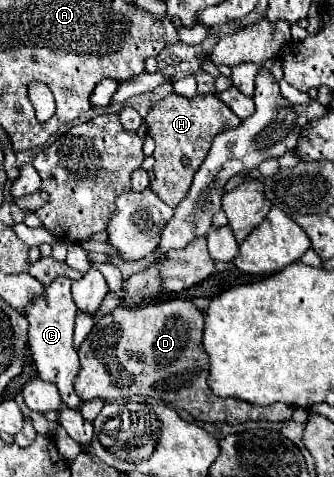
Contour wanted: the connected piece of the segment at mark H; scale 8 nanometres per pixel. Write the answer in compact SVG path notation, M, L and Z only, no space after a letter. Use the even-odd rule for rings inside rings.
M168 94L148 110L144 120L148 124L148 134L156 142L156 180L150 184L150 188L172 208L176 208L188 196L192 178L208 156L214 136L242 124L242 120L216 94L196 94L194 98Z

